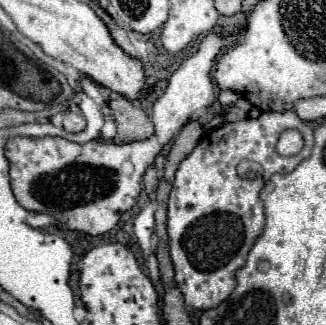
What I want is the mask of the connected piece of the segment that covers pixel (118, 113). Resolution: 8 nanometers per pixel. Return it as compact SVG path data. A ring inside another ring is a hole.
M122 96L112 98L110 102L112 116L118 126L118 136L122 142L132 142L132 140L144 140L152 136L152 120L150 116L142 110L140 104L130 102Z

